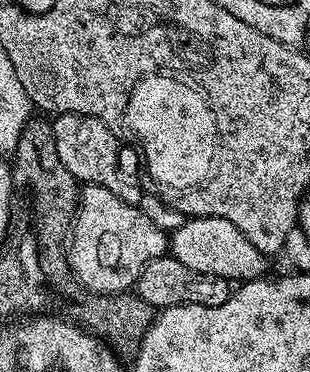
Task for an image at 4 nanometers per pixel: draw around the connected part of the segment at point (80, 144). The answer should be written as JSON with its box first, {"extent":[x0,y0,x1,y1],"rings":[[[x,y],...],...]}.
{"extent":[51,111,142,204],"rings":[[[65,111],[51,120],[54,129],[54,149],[58,157],[62,157],[62,165],[81,184],[97,183],[110,189],[122,201],[139,204],[142,194],[134,184],[128,183],[124,171],[120,168],[120,147],[118,136],[105,123],[98,121],[93,115],[79,115]]]}

